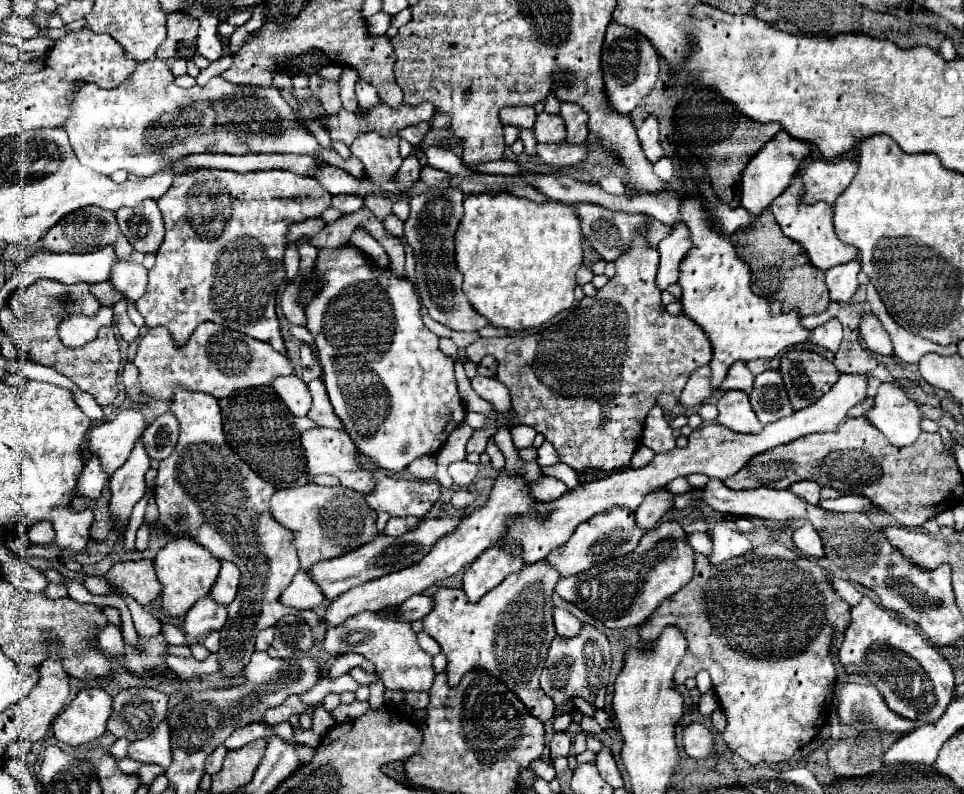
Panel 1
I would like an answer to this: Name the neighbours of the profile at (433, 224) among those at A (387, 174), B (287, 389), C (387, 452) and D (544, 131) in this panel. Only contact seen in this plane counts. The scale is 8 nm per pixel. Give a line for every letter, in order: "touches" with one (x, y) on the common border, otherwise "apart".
A: apart
B: apart
C: touches (418, 294)
D: apart

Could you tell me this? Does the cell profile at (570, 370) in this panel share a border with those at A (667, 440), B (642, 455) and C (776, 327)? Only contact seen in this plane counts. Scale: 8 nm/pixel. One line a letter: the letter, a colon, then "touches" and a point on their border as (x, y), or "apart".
A: touches (646, 417)
B: touches (633, 454)
C: touches (704, 333)

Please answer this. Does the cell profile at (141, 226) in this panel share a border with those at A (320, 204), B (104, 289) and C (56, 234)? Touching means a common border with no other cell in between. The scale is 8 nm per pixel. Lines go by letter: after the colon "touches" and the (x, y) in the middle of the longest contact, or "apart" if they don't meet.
A: touches (163, 224)
B: apart
C: touches (122, 231)

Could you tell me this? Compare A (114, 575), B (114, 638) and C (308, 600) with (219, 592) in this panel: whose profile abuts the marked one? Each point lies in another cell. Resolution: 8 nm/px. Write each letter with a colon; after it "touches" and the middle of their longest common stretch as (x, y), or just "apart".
A: apart
B: apart
C: apart

